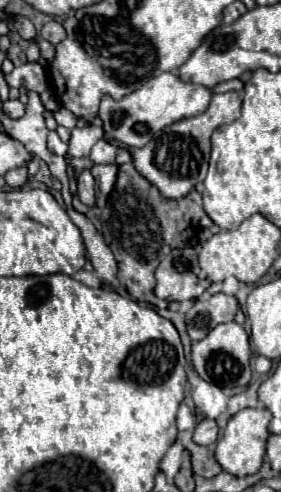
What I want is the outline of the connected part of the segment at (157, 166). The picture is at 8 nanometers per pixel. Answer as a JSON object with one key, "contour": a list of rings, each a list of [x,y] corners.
{"contour":[[[237,92],[213,94],[207,112],[193,116],[193,118],[179,120],[179,122],[163,128],[143,148],[127,148],[133,156],[135,170],[143,178],[151,180],[151,184],[155,184],[155,188],[159,188],[159,194],[163,198],[177,200],[177,198],[187,196],[197,186],[197,182],[205,180],[209,150],[211,150],[209,138],[211,138],[213,130],[219,128],[221,124],[231,124],[239,116],[241,116],[241,96]]]}

